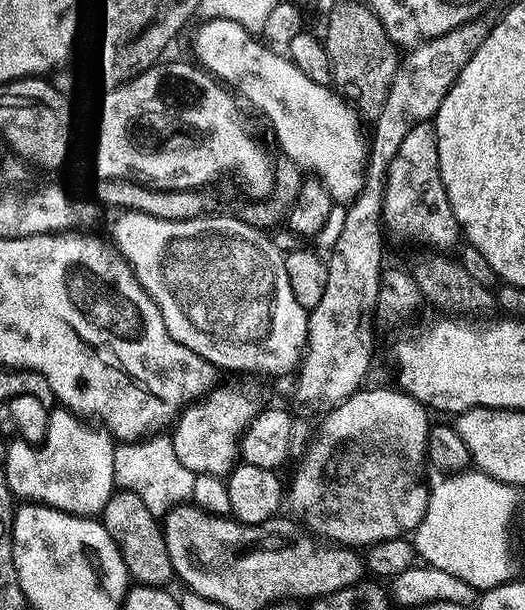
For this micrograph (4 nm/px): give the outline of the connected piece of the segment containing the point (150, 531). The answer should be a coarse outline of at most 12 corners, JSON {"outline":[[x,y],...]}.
{"outline":[[132,491],[100,514],[131,582],[175,580],[162,527]]}

